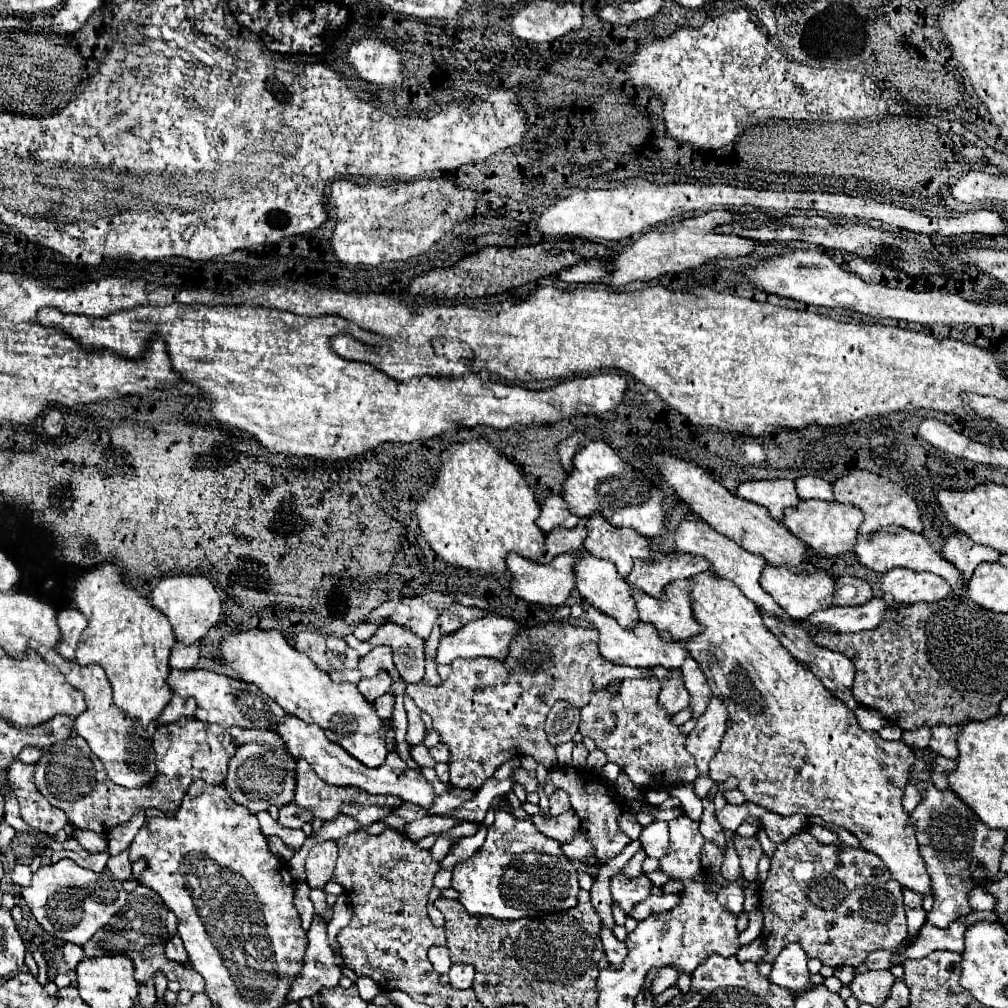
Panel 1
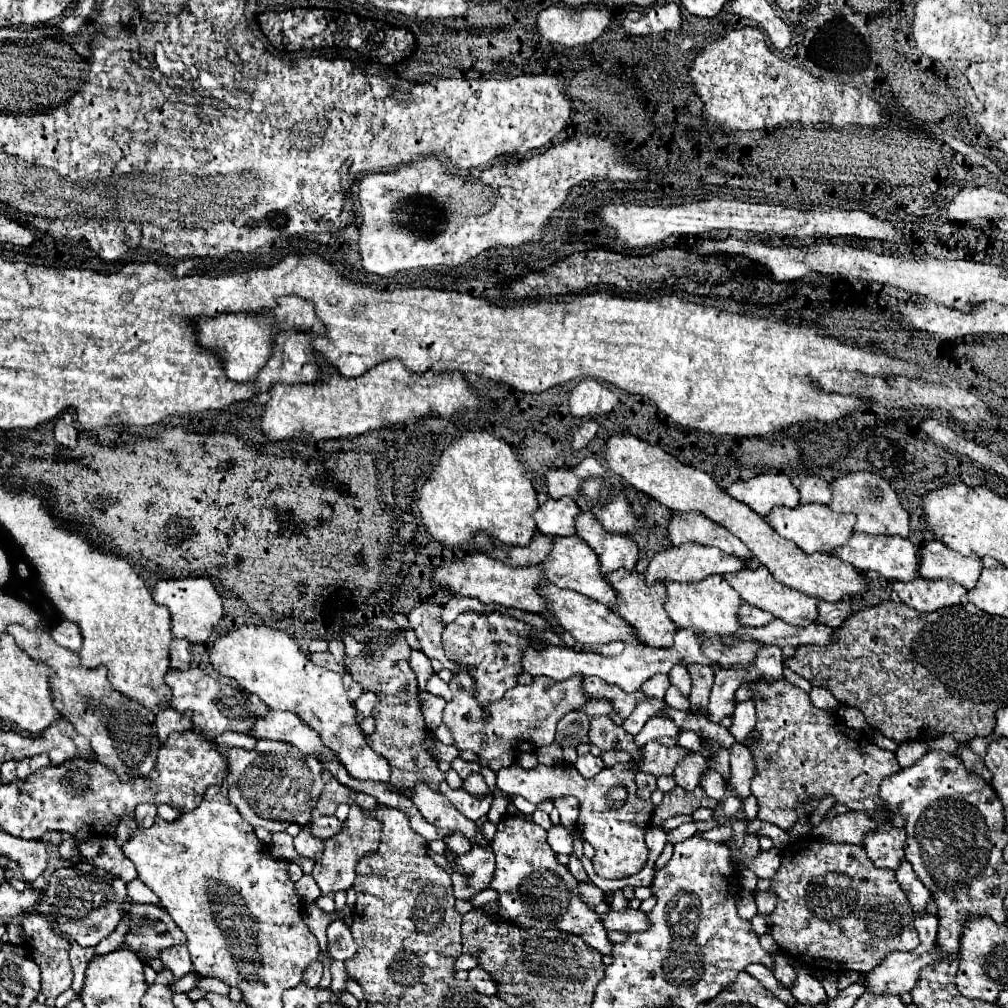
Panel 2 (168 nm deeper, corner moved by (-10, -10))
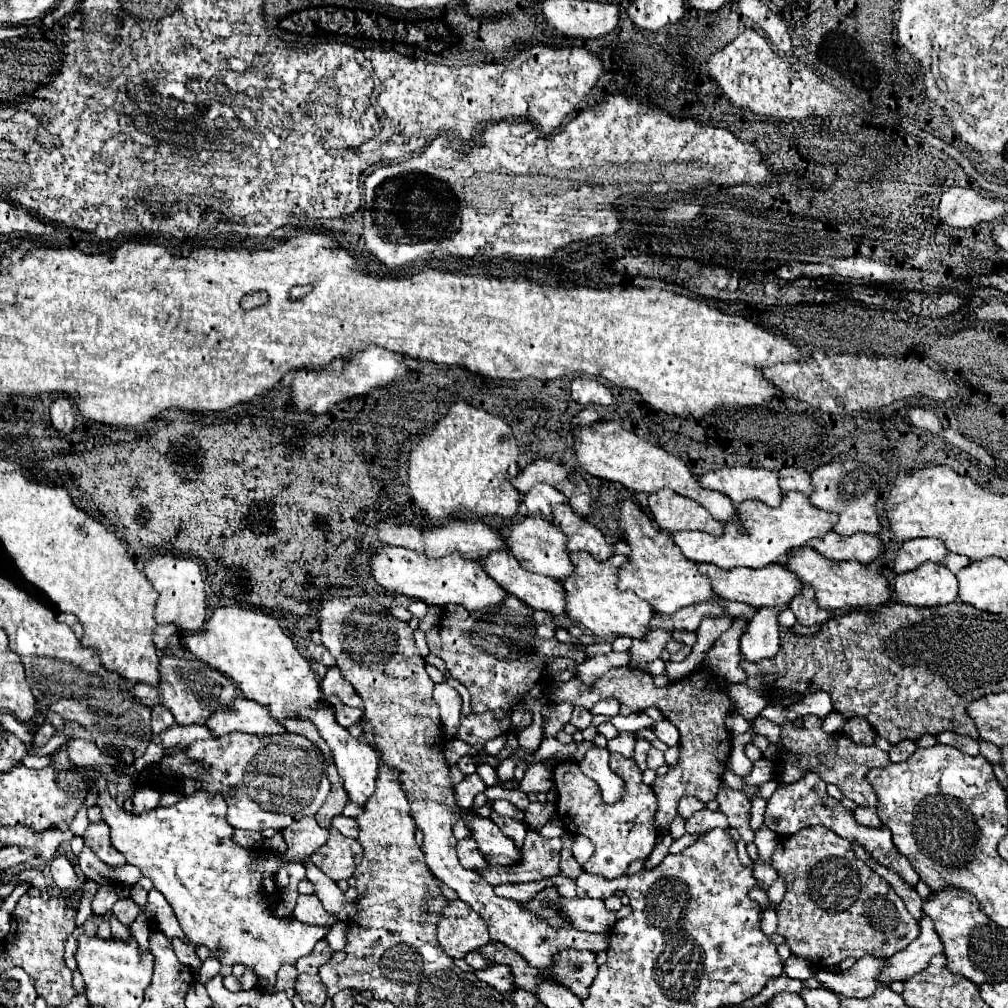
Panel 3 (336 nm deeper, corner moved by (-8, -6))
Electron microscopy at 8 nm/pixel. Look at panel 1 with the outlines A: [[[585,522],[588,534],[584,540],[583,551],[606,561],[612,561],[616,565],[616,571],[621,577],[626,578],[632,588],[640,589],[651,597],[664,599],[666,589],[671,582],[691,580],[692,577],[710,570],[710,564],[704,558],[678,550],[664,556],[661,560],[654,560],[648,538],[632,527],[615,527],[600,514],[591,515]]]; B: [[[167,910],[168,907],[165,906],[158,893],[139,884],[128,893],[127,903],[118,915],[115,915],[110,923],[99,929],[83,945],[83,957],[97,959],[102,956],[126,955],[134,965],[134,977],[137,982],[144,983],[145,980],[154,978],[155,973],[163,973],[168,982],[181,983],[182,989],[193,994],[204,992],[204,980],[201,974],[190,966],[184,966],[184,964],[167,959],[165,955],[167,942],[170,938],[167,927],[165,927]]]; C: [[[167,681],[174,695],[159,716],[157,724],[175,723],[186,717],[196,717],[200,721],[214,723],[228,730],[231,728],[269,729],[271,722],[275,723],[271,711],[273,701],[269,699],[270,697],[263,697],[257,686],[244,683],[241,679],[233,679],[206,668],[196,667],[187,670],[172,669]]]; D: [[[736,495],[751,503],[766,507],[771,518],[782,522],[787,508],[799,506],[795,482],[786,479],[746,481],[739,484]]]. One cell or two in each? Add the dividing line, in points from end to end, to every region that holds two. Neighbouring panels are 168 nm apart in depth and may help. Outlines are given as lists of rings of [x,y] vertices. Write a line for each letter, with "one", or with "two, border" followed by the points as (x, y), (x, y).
A: two, border (653, 560), (637, 559), (626, 578)
B: one
C: two, border (174, 694), (190, 696), (195, 701), (194, 714), (196, 716)
D: one

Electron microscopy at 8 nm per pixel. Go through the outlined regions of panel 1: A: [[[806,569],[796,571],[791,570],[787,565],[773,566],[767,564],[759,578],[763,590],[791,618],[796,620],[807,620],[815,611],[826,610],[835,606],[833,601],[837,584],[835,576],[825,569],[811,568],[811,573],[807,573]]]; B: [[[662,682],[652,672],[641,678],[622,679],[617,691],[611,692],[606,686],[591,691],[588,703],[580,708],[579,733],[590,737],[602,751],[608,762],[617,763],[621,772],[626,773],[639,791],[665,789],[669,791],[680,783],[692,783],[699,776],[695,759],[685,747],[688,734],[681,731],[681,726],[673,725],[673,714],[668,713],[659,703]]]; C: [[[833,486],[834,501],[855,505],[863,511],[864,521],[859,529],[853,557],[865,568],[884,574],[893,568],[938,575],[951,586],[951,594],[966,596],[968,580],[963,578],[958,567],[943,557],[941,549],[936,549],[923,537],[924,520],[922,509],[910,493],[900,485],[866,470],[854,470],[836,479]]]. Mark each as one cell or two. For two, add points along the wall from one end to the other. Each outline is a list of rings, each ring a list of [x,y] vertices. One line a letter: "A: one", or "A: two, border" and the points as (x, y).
A: one
B: one
C: two, border (860, 534), (869, 535), (878, 530), (896, 525), (921, 534)

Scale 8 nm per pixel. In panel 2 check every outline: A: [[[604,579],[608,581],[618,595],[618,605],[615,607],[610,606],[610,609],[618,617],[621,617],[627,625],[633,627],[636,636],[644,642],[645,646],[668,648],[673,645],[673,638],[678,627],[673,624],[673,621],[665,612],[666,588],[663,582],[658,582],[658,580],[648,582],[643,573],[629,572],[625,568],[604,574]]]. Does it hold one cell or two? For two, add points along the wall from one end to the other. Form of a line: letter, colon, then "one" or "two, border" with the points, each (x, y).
A: one

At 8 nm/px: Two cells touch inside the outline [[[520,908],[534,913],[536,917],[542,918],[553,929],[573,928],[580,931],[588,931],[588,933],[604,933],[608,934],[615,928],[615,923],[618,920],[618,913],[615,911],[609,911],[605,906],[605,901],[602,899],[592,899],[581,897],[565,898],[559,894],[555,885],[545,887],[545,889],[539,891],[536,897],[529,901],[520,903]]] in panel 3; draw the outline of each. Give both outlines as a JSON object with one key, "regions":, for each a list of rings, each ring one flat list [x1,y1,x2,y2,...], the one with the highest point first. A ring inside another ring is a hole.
{"regions":[[[550,885,539,891,533,899,520,903,520,908,544,919,553,929,569,928,571,921,568,921,566,914,558,909,559,898,561,898,561,895,557,887]],[[561,896,557,906,566,914,573,928,588,933,608,934,614,930,618,920,618,913,609,911,602,899,582,899,579,896,567,899]]]}

